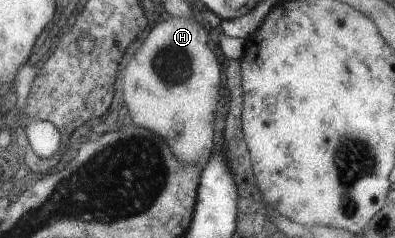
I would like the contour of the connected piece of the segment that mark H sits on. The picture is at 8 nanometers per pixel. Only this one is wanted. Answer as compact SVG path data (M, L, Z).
M194 16L171 17L157 24L147 34L143 44L123 73L123 100L131 114L132 123L142 129L150 130L163 137L177 160L188 165L197 165L202 170L211 157L211 148L215 142L215 114L219 106L219 84L221 68L215 58L215 52L209 48L209 34Z

